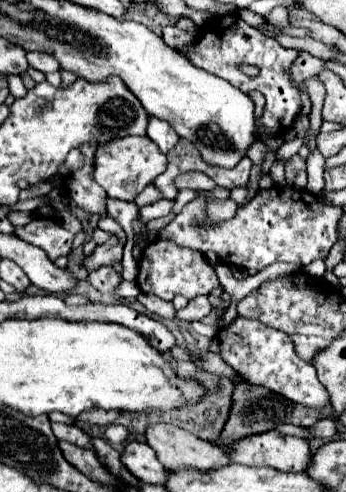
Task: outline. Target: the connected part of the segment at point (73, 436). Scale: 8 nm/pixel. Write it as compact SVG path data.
M53 423L53 433L57 439L63 439L63 441L69 441L77 447L83 447L83 449L93 449L93 443L91 443L91 435L87 435L83 429L79 429L77 425L63 425L63 423Z

